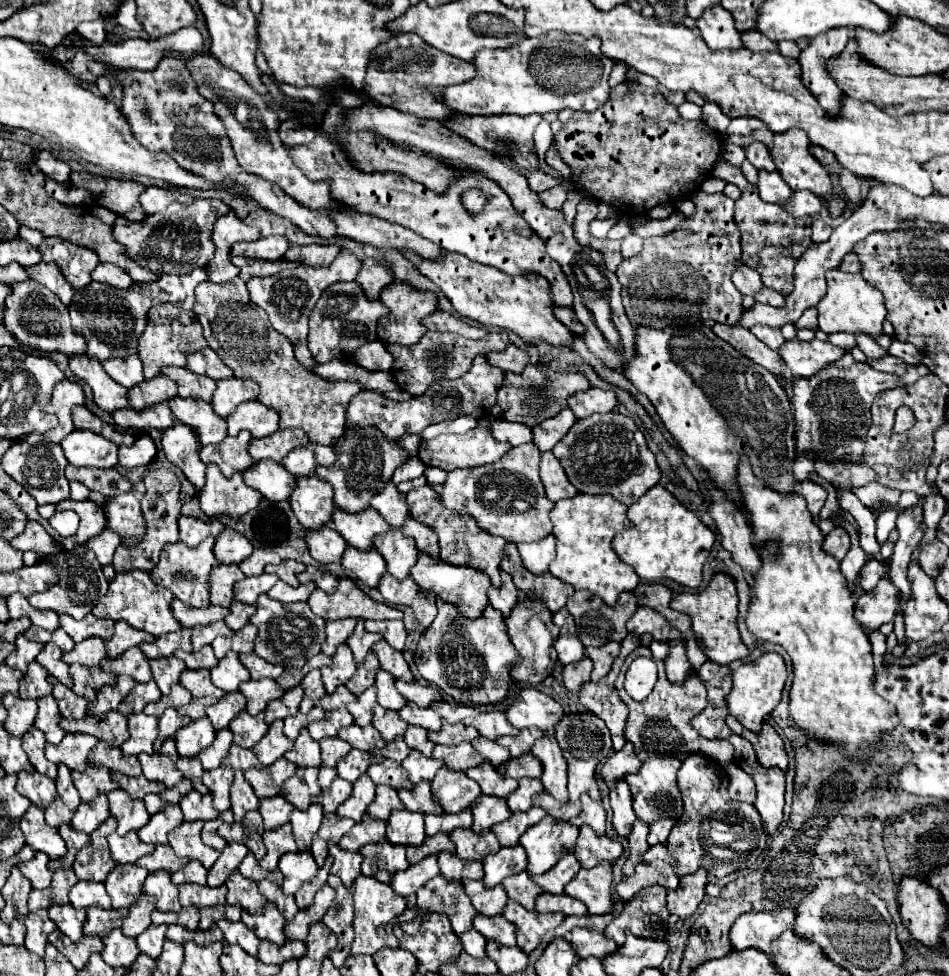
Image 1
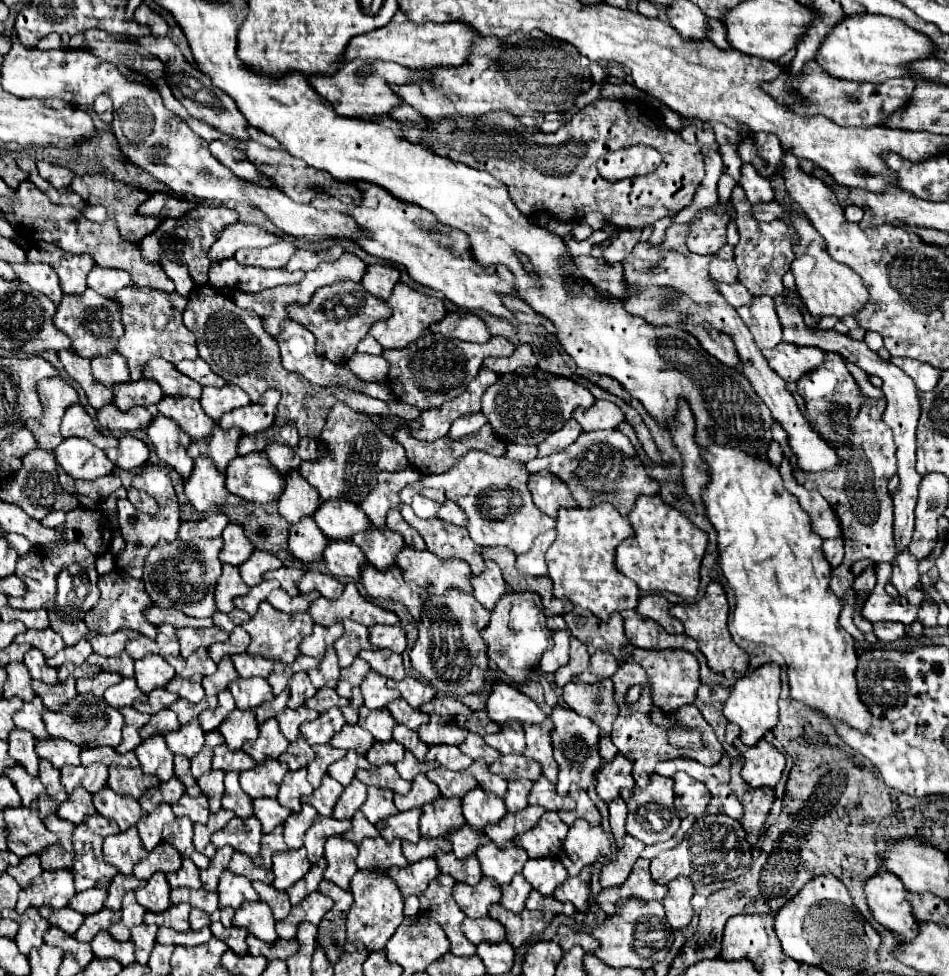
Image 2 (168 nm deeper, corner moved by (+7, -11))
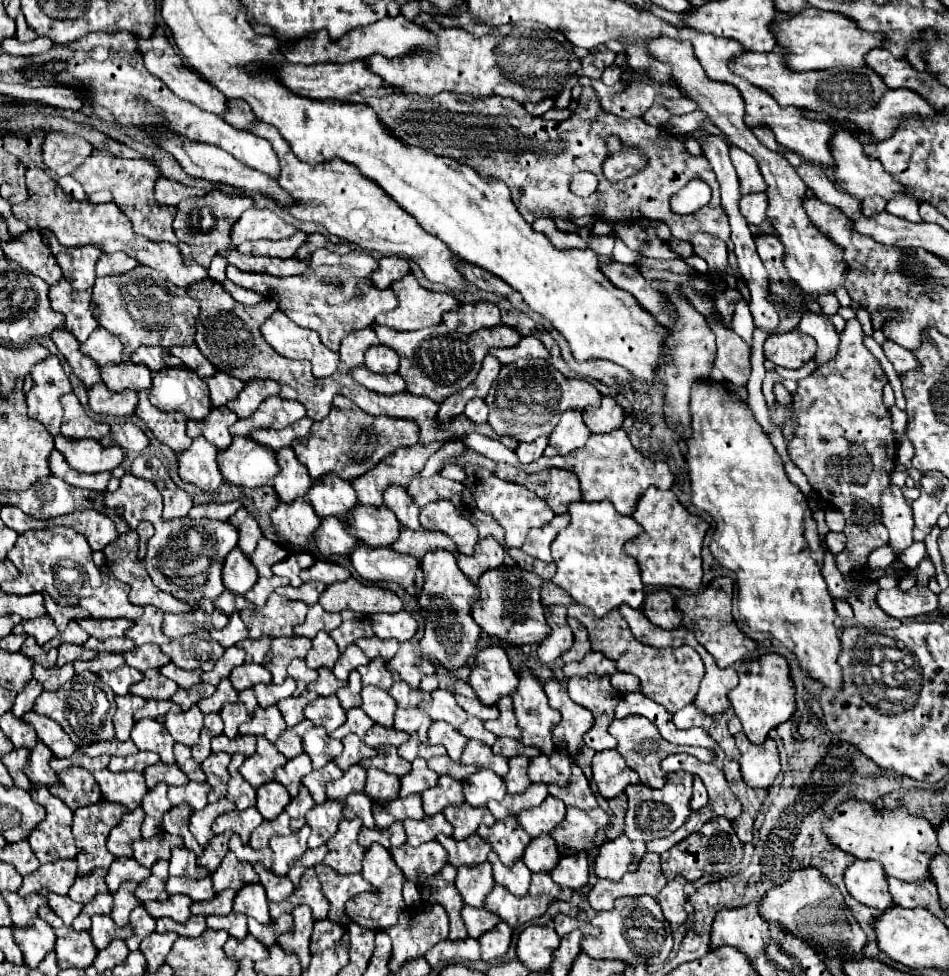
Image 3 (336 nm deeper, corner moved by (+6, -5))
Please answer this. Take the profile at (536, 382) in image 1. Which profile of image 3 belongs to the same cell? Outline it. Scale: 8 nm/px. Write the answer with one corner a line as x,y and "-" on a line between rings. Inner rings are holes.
515,361
502,366
489,395
485,397
491,427
503,431
501,435
527,443
541,435
551,435
561,413
567,409
585,409
589,405
599,405
599,401
601,393
591,383
583,379
567,379
547,361

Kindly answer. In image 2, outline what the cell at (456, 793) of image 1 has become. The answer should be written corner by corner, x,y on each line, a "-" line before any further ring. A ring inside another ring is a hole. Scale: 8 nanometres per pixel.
436,767
436,769
430,769
426,773
426,777
438,785
440,793
444,797
464,797
468,791
472,791
474,787
478,787
476,779
466,775
466,773
456,773
456,771
450,771
446,767

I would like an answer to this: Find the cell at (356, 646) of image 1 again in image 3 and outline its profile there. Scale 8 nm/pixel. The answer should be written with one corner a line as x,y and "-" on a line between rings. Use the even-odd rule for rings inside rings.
343,611
341,617
343,617
343,623
335,631
331,631
331,637
339,645
339,651
345,651
359,637
373,637
375,635
371,629
371,617
369,615

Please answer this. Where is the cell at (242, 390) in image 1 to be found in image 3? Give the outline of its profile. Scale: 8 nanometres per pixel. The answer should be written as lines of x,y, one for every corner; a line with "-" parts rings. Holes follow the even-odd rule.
219,371
213,377
207,377
205,383
209,387
213,407
221,407
227,401
235,399
241,393
241,389
245,387
245,383
239,381
237,377
227,377
227,373
219,373

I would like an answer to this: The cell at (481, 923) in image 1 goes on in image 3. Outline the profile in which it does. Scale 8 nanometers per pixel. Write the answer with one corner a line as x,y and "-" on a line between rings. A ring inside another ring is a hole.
463,905
461,917
465,921
469,937
473,937
473,939
487,933
489,929
493,929
499,923
499,917
495,917
495,913
489,913
487,909
475,909
469,905

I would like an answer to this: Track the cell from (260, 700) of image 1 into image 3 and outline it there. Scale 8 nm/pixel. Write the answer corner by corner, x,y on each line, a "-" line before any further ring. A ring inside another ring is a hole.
245,663
245,665
239,665
231,671
229,675
233,687
237,691
243,691
243,689
249,689
249,687
255,687
257,683
271,683
271,673
267,673
265,665
251,665
251,663

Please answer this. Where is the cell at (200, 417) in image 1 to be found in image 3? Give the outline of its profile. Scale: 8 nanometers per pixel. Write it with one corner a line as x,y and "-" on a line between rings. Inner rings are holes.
167,367
153,375
149,401
161,411
179,411
189,419
205,419
211,411
209,389
203,379
187,367

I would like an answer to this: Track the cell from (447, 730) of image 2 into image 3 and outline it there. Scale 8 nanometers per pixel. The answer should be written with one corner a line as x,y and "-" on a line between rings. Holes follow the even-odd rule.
435,689
431,697
433,699
429,703
423,703
423,709
429,713
429,717
433,721
447,721
455,729
459,729
459,725
463,725
463,721
467,719
467,713
457,705
453,693
447,689

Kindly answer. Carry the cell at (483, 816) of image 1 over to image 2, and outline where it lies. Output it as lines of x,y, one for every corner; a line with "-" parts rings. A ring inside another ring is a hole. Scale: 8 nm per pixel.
476,787
462,799
462,813
472,829
482,831
506,815
506,805
500,797

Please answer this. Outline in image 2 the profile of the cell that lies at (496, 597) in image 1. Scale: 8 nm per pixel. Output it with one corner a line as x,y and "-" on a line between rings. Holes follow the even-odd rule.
486,561
486,569
478,577
472,577
472,587
474,587
474,597
488,611
492,611
498,599
506,593
506,583
502,579
500,567
494,565
494,561

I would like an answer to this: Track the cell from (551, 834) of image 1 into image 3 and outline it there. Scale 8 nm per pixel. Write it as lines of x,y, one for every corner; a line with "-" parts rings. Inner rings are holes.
551,795
535,809
525,809
523,813
517,815
519,823
531,837
537,837
541,833
551,833
551,829
557,827
563,821
563,817
565,817
563,801

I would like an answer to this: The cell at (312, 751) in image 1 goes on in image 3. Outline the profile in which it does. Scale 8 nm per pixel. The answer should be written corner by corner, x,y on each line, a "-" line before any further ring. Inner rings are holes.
303,719
299,725
295,725
295,727
287,727
285,731
283,731
283,737
279,737
279,741
275,741
275,747
277,747
277,751
281,751
287,759
293,759
293,757
297,757
299,753
303,753
303,743
301,743
301,739
303,739
303,733
307,731
307,729
311,729
313,725
311,725
311,721
307,721
307,719

